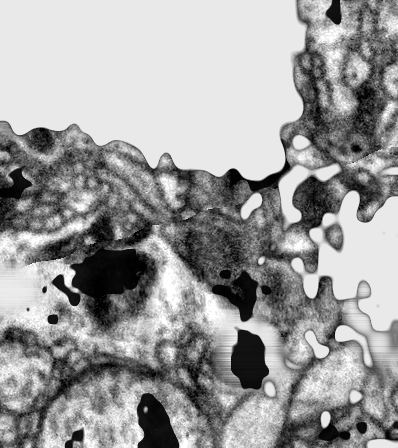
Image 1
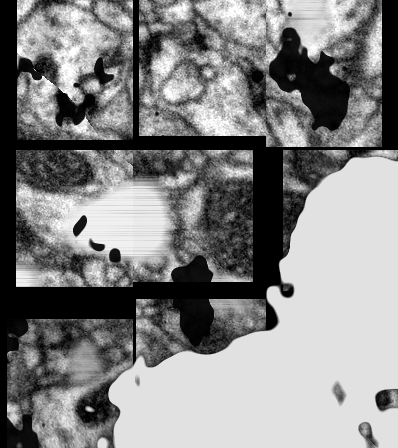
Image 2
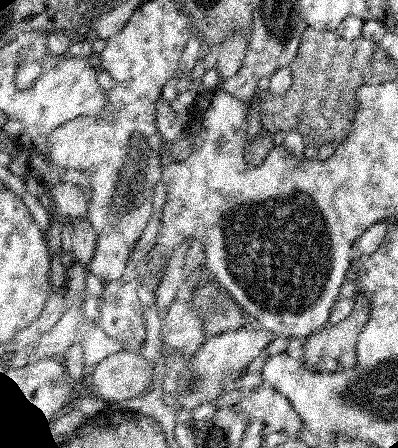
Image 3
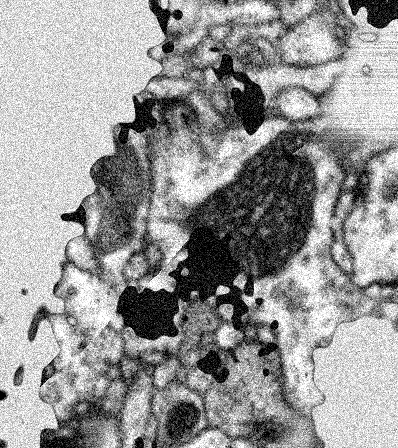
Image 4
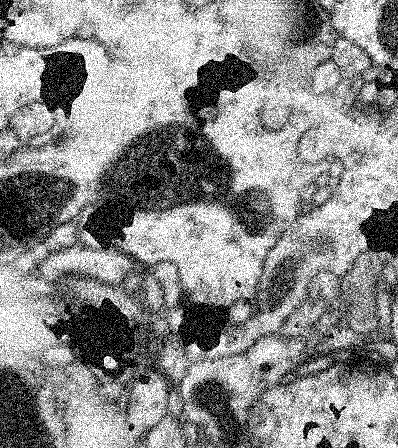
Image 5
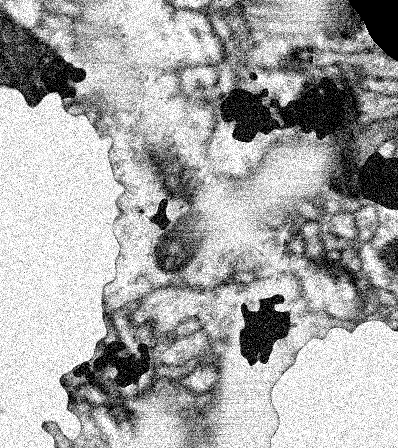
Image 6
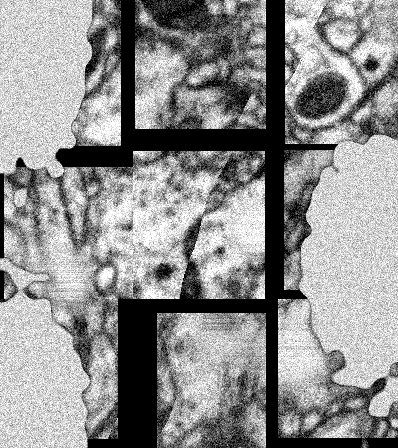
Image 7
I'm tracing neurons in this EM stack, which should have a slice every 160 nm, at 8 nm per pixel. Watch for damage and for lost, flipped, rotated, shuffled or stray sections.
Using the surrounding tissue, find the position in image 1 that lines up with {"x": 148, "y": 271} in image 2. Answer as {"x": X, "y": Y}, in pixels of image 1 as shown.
{"x": 144, "y": 194}

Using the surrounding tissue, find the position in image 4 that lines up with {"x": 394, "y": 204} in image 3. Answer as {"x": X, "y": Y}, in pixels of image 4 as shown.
{"x": 349, "y": 302}

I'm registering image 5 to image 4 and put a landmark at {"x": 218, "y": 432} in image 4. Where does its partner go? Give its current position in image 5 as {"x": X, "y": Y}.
{"x": 338, "y": 27}

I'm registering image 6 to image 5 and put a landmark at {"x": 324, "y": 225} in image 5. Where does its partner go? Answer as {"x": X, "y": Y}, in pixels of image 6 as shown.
{"x": 225, "y": 300}

